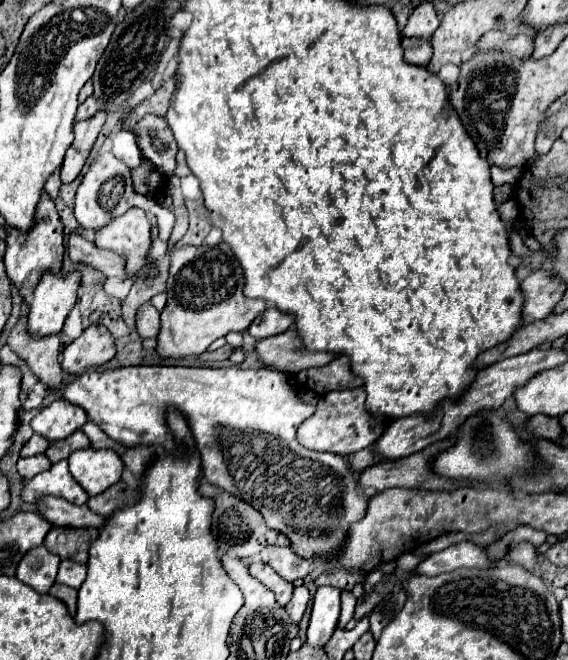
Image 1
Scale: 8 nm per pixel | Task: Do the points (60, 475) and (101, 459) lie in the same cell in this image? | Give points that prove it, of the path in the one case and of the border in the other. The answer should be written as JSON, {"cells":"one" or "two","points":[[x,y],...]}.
{"cells":"two","points":[[67,460],[70,474],[80,483],[80,486],[89,494],[89,497]]}

